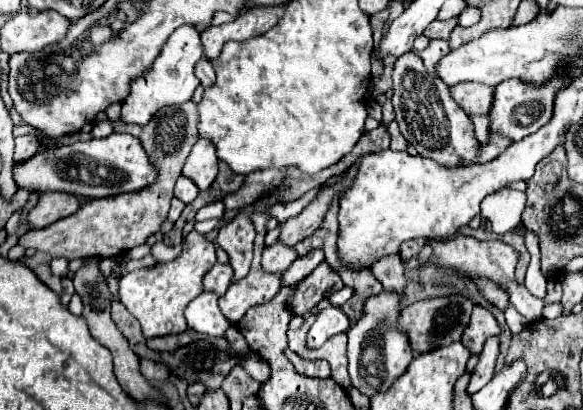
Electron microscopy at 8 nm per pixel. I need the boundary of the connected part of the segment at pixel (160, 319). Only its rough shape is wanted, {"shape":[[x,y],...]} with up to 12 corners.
{"shape":[[195,229],[169,263],[121,277],[145,337],[187,329],[215,243]]}

